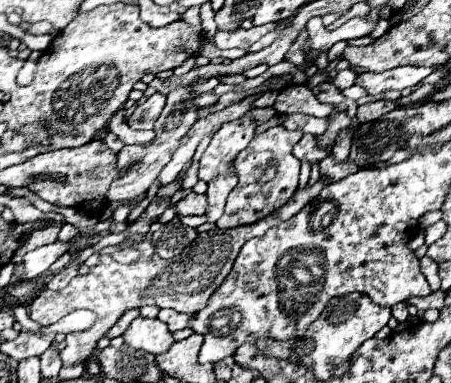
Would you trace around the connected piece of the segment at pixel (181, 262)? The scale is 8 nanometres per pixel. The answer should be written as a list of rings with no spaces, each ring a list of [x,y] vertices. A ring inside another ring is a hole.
[[[321,177],[315,185],[307,185],[303,189],[297,189],[297,193],[293,193],[293,197],[281,209],[277,209],[277,213],[269,213],[269,217],[263,217],[261,221],[257,221],[253,225],[241,225],[241,227],[233,227],[233,229],[225,229],[225,231],[211,229],[207,233],[199,233],[197,239],[193,241],[193,245],[187,245],[187,249],[181,251],[181,255],[177,255],[173,259],[161,259],[155,253],[151,241],[139,241],[133,245],[135,249],[141,251],[141,257],[139,257],[139,261],[135,261],[131,265],[123,265],[123,263],[113,261],[109,255],[101,255],[101,263],[97,267],[93,267],[89,275],[85,275],[85,277],[77,275],[61,291],[43,289],[41,293],[37,293],[35,299],[29,303],[29,315],[37,323],[41,323],[41,321],[55,323],[75,309],[91,309],[97,313],[97,321],[89,330],[66,335],[65,349],[61,351],[63,365],[87,362],[89,359],[86,358],[92,356],[99,339],[111,329],[127,309],[143,307],[143,305],[157,305],[157,307],[171,307],[179,313],[195,315],[197,311],[201,311],[207,305],[209,295],[213,295],[213,291],[229,275],[239,249],[249,239],[263,235],[269,227],[275,227],[277,223],[291,219],[311,199],[315,199],[325,185],[327,185],[327,177]]]

